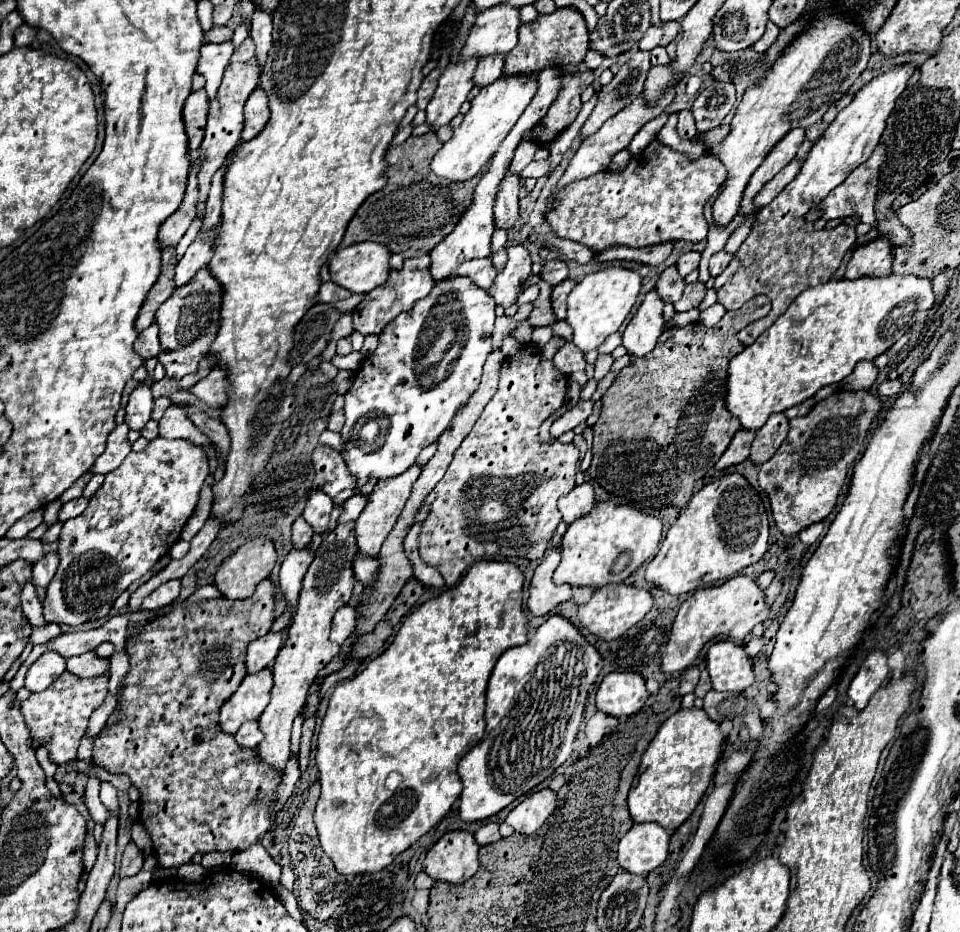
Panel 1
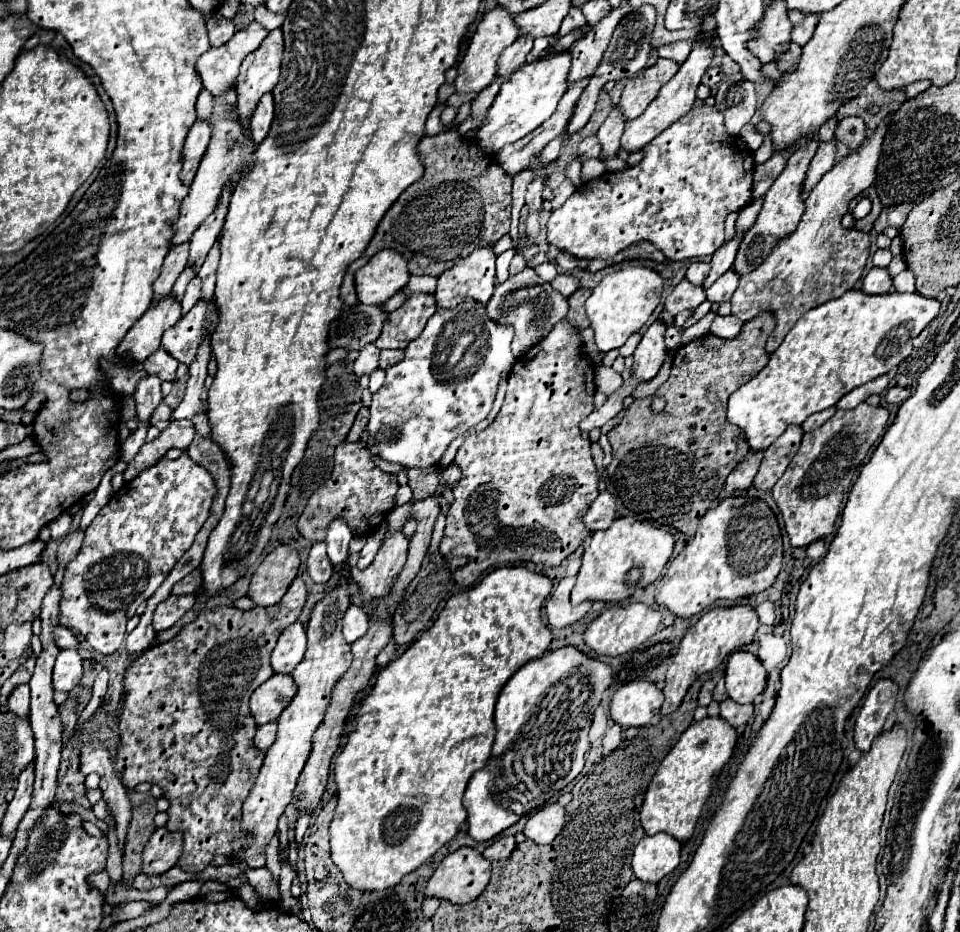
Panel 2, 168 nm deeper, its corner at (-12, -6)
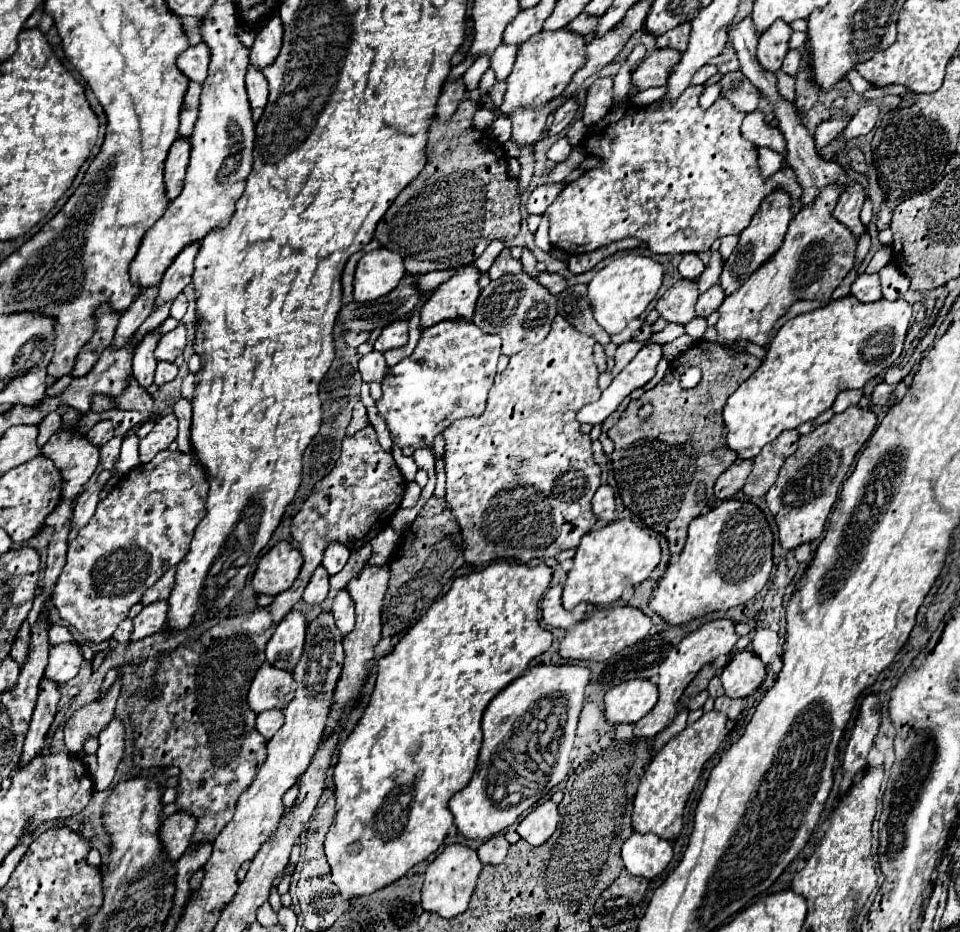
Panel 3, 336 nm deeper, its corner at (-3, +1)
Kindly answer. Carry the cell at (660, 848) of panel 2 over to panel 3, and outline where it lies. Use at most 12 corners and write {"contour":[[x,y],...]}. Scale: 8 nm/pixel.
{"contour":[[633,832],[623,842],[627,872],[661,874],[673,846],[655,834]]}

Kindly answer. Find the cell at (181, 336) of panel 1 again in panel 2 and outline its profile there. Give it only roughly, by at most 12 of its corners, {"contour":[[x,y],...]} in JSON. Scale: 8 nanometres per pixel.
{"contour":[[198,301],[162,347],[180,363],[196,359],[200,341],[218,325],[214,301]]}

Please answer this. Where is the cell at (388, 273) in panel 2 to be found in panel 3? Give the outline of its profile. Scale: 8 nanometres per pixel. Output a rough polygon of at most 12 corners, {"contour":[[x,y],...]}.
{"contour":[[377,248],[359,260],[355,302],[373,302],[397,288],[403,258]]}

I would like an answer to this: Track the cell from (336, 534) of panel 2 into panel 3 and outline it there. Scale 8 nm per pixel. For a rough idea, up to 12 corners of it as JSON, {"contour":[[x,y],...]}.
{"contour":[[333,542],[325,550],[323,568],[329,576],[343,570],[349,548]]}

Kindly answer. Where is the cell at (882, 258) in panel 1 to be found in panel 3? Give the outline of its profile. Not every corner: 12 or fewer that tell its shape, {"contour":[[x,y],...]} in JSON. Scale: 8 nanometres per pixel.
{"contour":[[859,274],[851,294],[859,302],[881,300],[877,274]]}

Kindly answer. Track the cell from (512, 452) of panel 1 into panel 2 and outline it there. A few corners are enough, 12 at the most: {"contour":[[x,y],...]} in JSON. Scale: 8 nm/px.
{"contour":[[566,319],[454,461],[444,557],[472,587],[590,531],[594,367]]}

